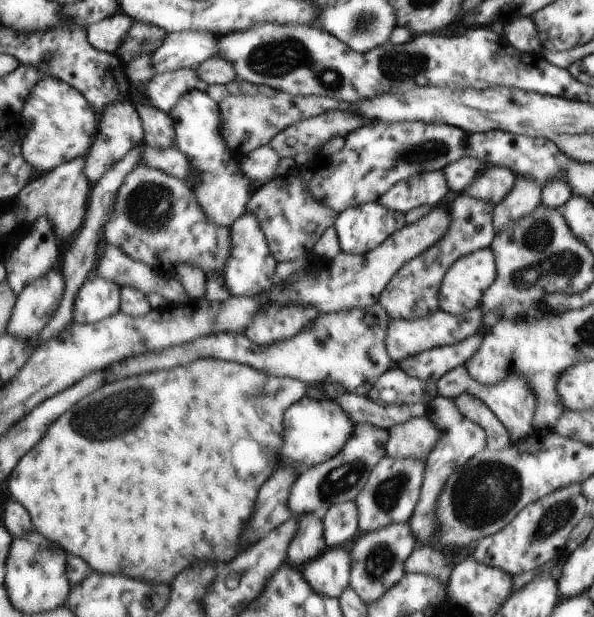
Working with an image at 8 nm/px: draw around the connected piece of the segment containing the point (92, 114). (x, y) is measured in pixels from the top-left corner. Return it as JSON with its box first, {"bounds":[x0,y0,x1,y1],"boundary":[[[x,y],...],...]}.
{"bounds":[17,76,102,174],"boundary":[[[44,76],[43,81],[39,81],[17,120],[25,157],[39,174],[87,157],[101,131],[101,123],[102,114],[82,90],[53,76]]]}

